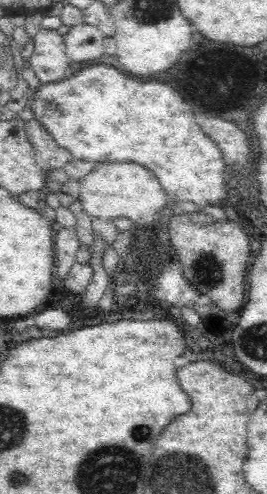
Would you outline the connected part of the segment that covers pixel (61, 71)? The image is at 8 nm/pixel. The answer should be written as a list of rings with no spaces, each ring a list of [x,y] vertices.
[[[41,28],[33,39],[33,44],[30,64],[42,85],[65,80],[70,62],[64,52],[62,36],[57,30]]]

